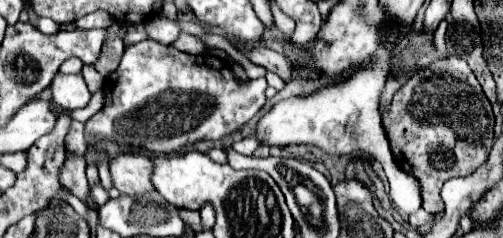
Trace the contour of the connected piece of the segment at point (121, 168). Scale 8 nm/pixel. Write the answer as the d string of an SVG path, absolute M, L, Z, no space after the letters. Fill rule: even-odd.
M118 154L110 160L110 176L112 186L122 194L146 194L154 190L150 182L152 162L140 154Z

